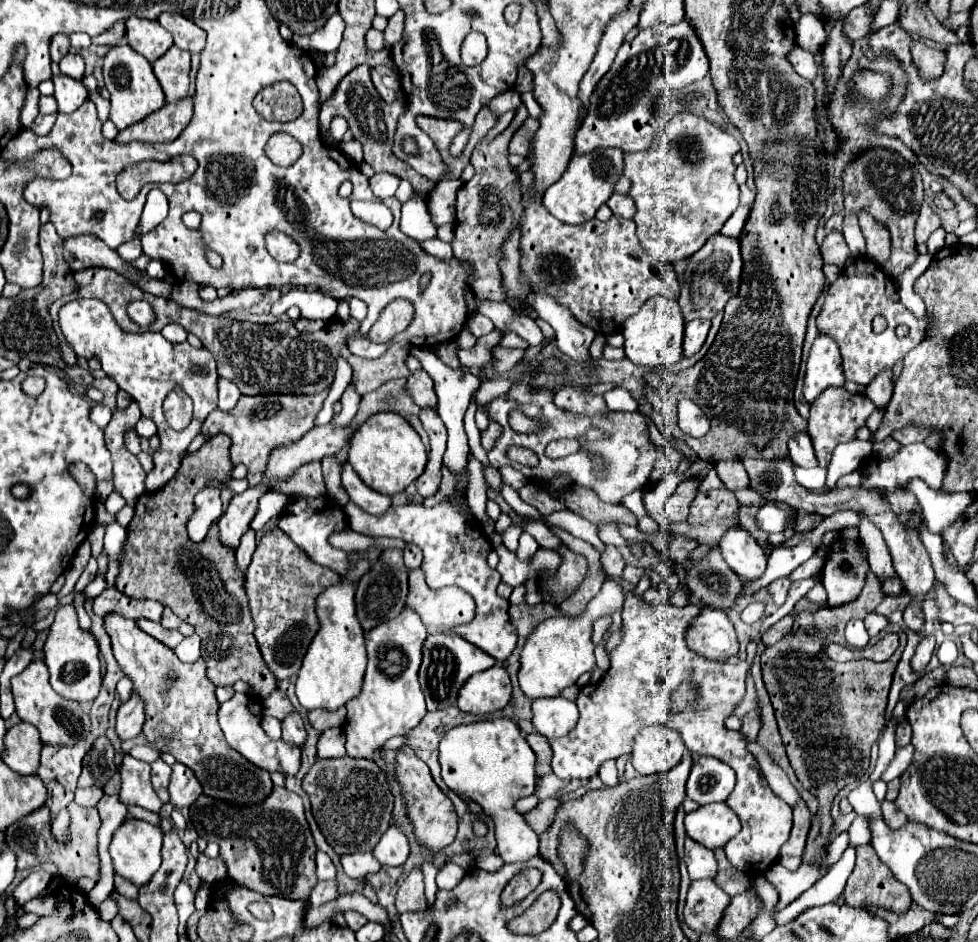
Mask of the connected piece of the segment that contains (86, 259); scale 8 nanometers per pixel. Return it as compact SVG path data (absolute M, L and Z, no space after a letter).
M72 236L64 240L64 260L70 266L72 272L102 266L116 270L118 274L124 272L136 272L128 262L124 262L116 250L108 248L102 240L96 236Z

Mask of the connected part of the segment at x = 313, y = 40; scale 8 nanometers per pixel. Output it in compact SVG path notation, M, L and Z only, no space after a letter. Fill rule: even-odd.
M334 14L324 28L316 30L312 36L300 36L300 34L296 34L292 38L292 42L300 50L312 50L312 48L316 48L316 50L320 50L324 54L326 52L334 52L340 46L340 42L342 42L344 26L346 26L344 18L340 14Z

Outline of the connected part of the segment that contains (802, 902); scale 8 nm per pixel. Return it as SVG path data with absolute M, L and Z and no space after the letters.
M846 848L844 856L828 870L828 874L824 874L810 890L806 890L800 898L796 898L792 904L788 904L782 912L778 912L774 916L776 926L784 926L784 924L792 922L792 918L800 916L804 910L812 908L812 906L834 902L844 890L844 884L854 868L854 858L856 858L854 848Z

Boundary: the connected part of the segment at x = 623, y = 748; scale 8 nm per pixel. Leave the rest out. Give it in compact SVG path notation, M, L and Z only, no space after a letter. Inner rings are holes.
M620 578L620 584L624 586L626 592L626 602L624 602L624 610L622 610L622 620L624 620L624 638L622 644L612 652L612 664L610 670L604 674L604 678L600 682L596 682L596 686L592 688L582 688L576 696L576 706L580 710L580 718L576 722L576 726L570 730L568 736L564 738L556 738L550 742L552 746L552 772L562 778L562 780L572 780L572 778L592 778L598 774L598 768L604 760L610 758L618 758L618 756L628 756L632 754L632 744L634 744L634 736L644 728L644 726L666 726L668 724L668 704L670 704L670 692L682 684L684 680L692 680L698 684L700 688L700 710L698 706L694 706L692 710L688 710L686 714L676 714L674 716L674 726L676 730L682 734L682 742L686 744L686 748L690 752L698 752L702 756L714 756L722 762L726 762L730 768L734 768L736 772L736 780L738 786L732 790L732 794L728 796L726 804L738 814L740 822L742 822L742 830L740 834L736 834L726 846L726 856L732 862L734 868L742 870L748 876L754 874L764 874L772 862L776 862L780 846L788 840L790 836L790 828L792 828L792 808L778 798L766 778L760 774L756 760L752 758L752 754L746 750L746 742L742 740L740 732L732 732L724 728L724 720L728 716L734 714L736 706L740 704L740 700L744 698L744 680L746 680L746 670L748 664L740 660L740 668L738 664L724 664L724 662L712 662L702 658L700 654L692 652L686 646L686 638L684 632L688 630L688 626L692 624L692 618L696 618L696 614L700 614L702 606L688 602L684 608L676 608L676 606L648 606L642 598L634 596L634 586L626 580Z

